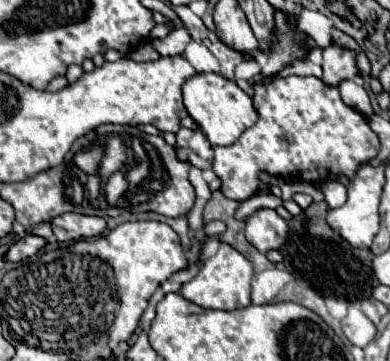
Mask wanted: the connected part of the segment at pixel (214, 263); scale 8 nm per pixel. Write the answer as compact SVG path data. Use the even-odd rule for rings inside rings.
M220 243L220 249L216 251L216 255L204 261L198 275L192 281L182 285L182 295L188 301L192 301L204 309L222 309L222 311L244 309L250 305L252 275L254 275L252 263L242 253L238 253L234 247Z

